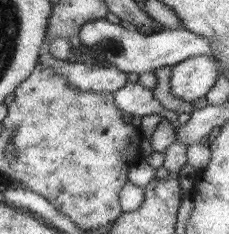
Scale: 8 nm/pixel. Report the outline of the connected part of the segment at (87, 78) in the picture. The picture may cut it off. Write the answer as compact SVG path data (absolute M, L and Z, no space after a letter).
M46 43L39 48L38 62L51 67L57 74L62 74L63 78L67 78L79 90L114 93L127 84L126 72L111 66L89 68L84 63L62 61L50 53Z

